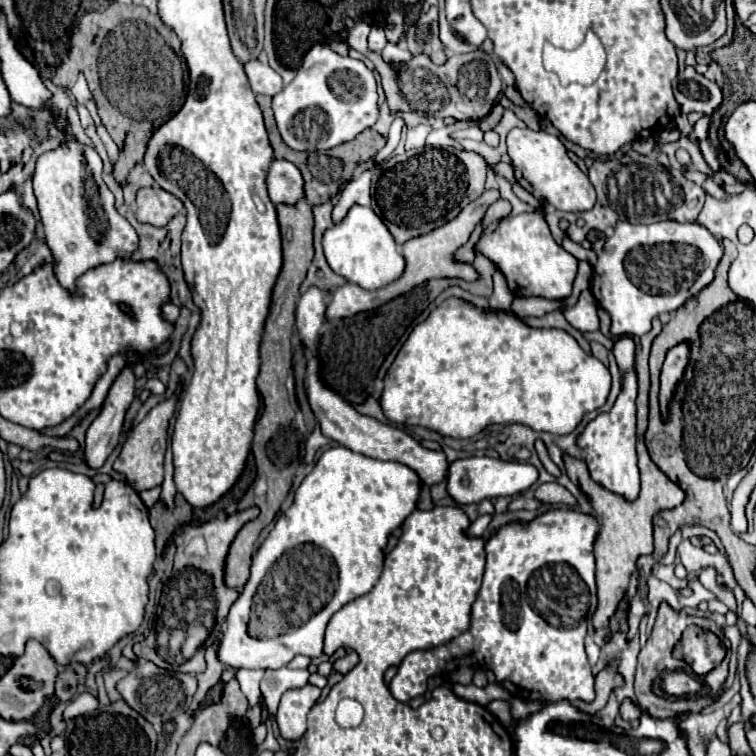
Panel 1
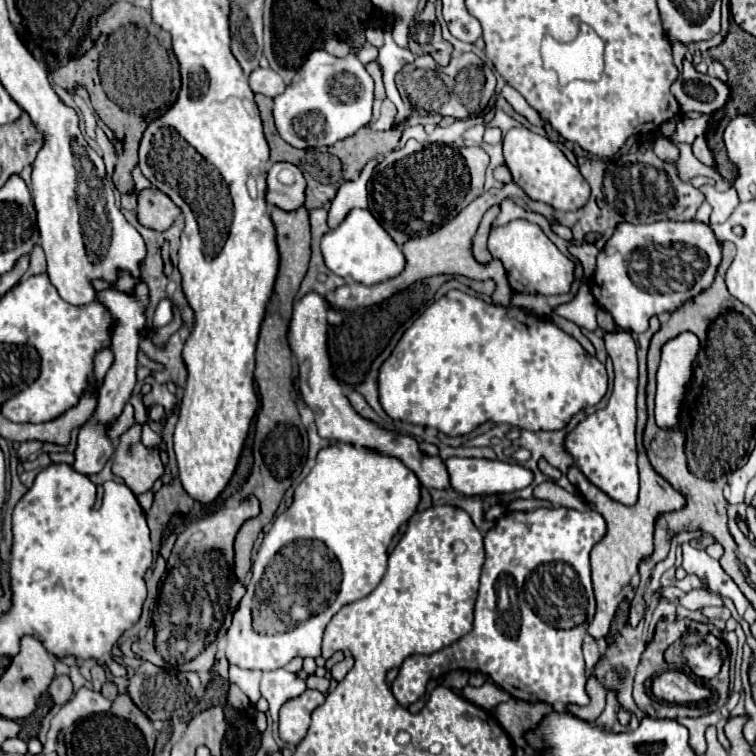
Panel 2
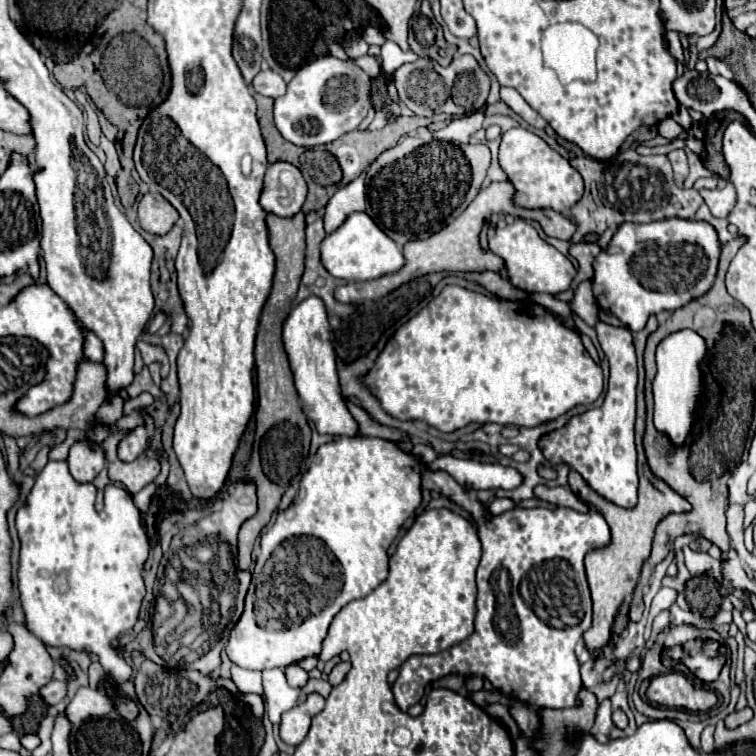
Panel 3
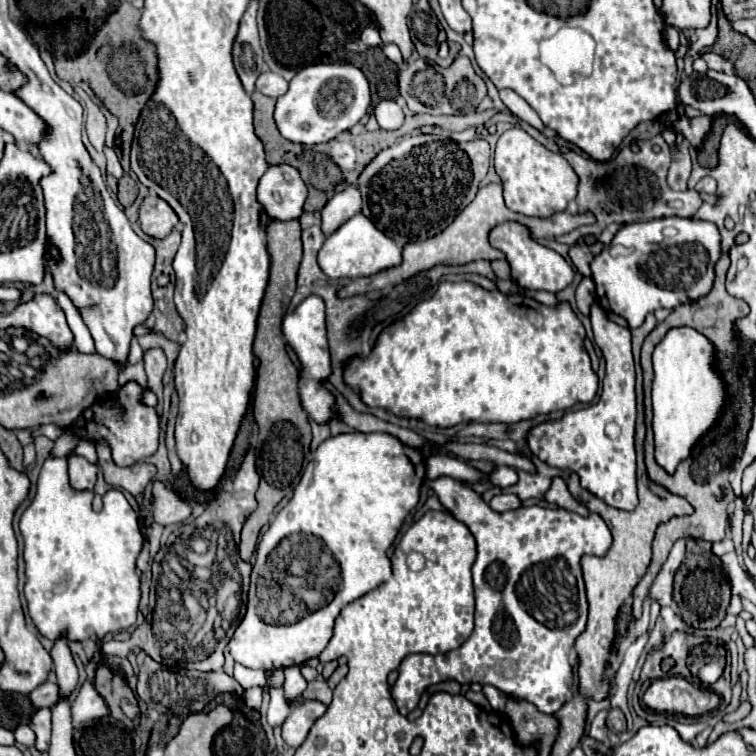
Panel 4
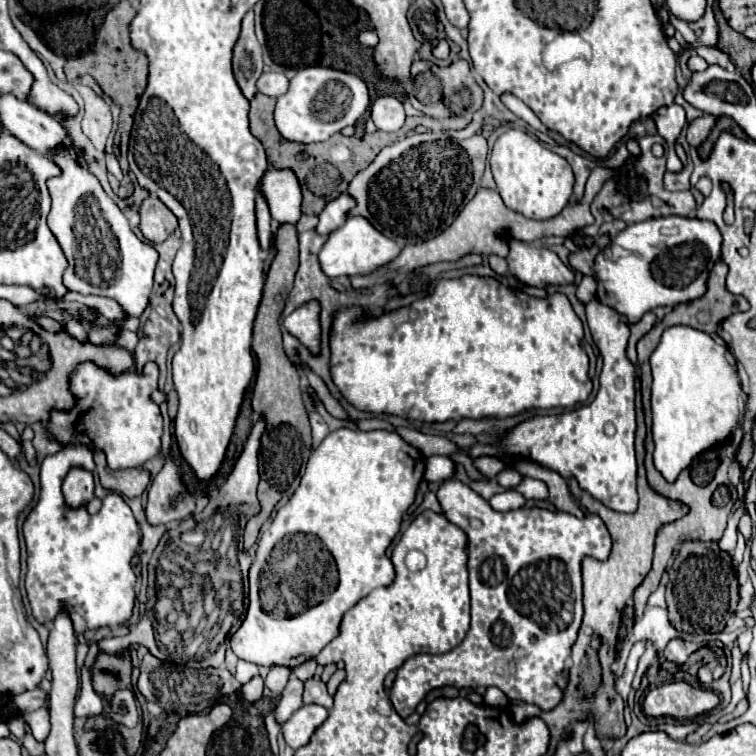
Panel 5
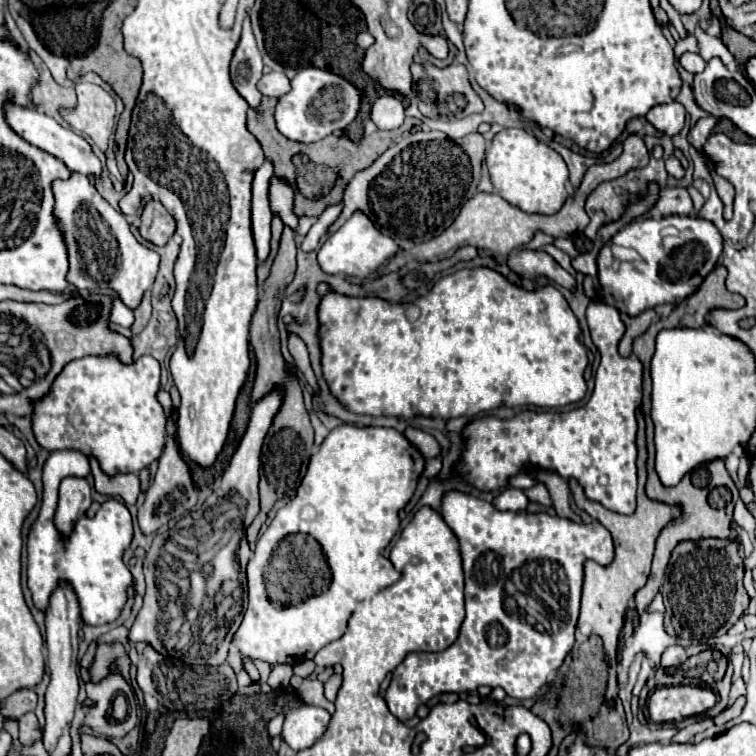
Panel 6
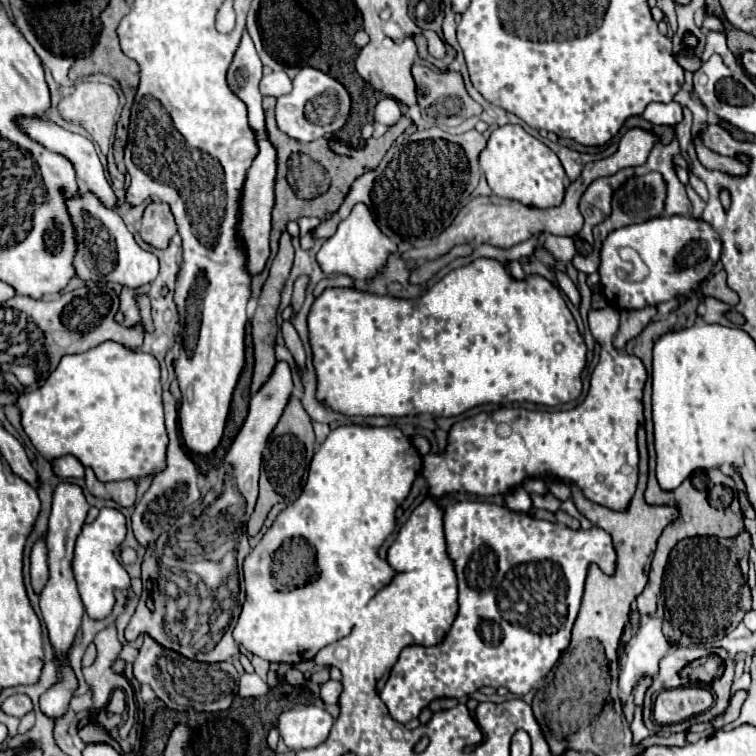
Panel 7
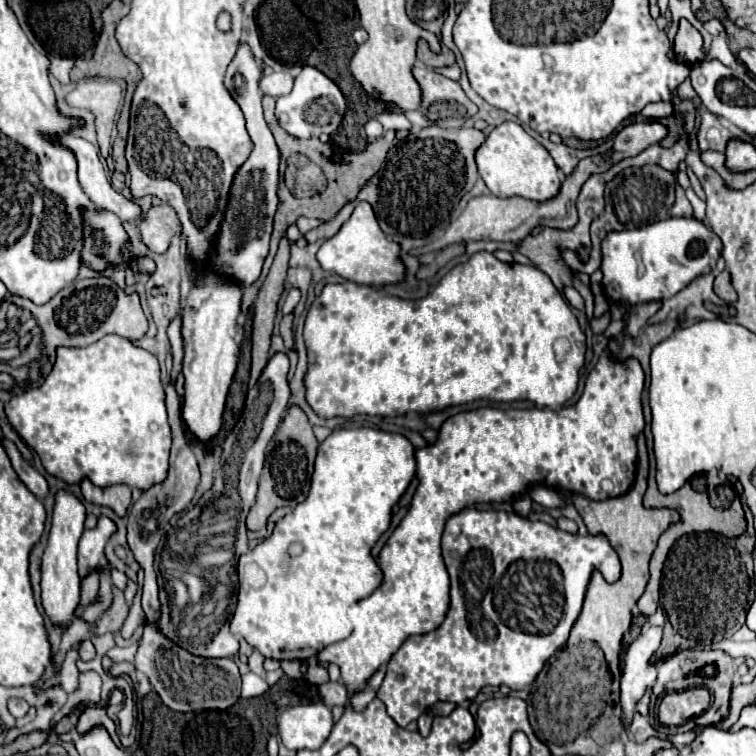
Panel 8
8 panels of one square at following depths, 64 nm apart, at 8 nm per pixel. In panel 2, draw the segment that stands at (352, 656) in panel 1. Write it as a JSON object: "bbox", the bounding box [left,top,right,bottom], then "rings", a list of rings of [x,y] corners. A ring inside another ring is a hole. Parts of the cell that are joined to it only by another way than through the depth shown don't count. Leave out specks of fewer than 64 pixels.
{"bbox":[330,656,354,682],"rings":[[[346,656],[342,662],[338,662],[338,664],[334,664],[334,668],[330,670],[332,672],[332,678],[336,680],[336,682],[340,682],[340,680],[344,680],[344,676],[348,674],[348,670],[352,668],[352,664],[354,664],[354,660],[352,660],[352,656]]]}

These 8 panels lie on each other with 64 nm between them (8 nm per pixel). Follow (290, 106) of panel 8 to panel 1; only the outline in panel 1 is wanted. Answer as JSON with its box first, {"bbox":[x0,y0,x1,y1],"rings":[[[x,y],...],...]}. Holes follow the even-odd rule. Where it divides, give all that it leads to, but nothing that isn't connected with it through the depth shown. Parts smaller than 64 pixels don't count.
{"bbox":[272,44,378,150],"rings":[[[316,44],[306,56],[296,78],[272,98],[272,110],[282,140],[294,150],[328,150],[356,138],[378,118],[376,80],[364,62]]]}

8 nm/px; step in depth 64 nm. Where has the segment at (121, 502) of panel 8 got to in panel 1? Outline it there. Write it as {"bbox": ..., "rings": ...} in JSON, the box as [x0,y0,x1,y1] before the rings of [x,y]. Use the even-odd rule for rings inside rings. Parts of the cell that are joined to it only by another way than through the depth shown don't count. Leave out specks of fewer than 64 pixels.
{"bbox":[114,392,178,492],"rings":[[[178,392],[172,398],[154,406],[146,414],[146,418],[130,430],[130,434],[128,434],[128,438],[126,438],[118,458],[114,462],[114,470],[124,474],[126,482],[136,492],[144,492],[144,490],[150,490],[150,488],[162,484],[162,478],[164,478],[162,460],[164,460],[164,450],[166,450],[166,428],[168,428],[168,420],[170,420],[170,416],[174,412],[174,406],[176,406],[176,396],[178,396]]]}

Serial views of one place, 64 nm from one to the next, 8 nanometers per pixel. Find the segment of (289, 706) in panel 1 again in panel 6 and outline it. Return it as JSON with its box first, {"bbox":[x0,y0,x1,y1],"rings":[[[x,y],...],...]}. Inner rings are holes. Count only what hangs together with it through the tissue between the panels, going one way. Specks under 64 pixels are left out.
{"bbox":[282,706,330,750],"rings":[[[302,706],[286,714],[284,726],[282,726],[282,740],[292,750],[304,750],[310,748],[328,728],[330,714],[324,708],[318,706]]]}

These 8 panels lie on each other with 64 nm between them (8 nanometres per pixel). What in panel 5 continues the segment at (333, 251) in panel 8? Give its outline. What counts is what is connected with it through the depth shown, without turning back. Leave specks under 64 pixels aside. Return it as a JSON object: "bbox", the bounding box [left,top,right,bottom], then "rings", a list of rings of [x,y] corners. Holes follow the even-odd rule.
{"bbox":[320,216,400,276],"rings":[[[354,216],[348,218],[340,228],[336,228],[328,240],[324,242],[320,250],[320,266],[326,276],[358,276],[358,274],[370,274],[376,268],[388,264],[394,256],[398,256],[400,248],[394,240],[386,238],[382,232],[378,232],[366,218]]]}

